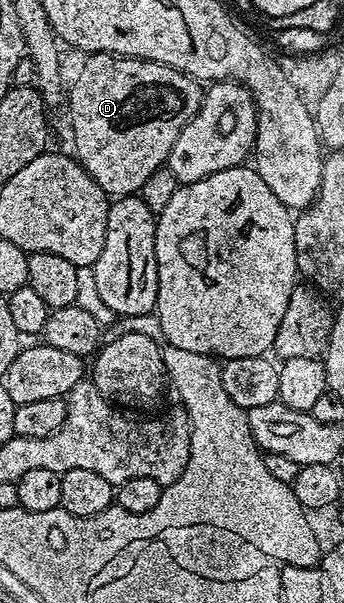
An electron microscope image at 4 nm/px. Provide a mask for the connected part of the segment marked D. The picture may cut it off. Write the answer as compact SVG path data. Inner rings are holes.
M91 54L86 59L84 68L81 69L80 76L74 83L68 86L68 104L70 100L70 130L74 133L74 150L79 162L85 166L86 171L100 184L100 188L107 196L134 196L141 191L142 185L158 169L167 165L172 144L180 136L180 132L192 120L194 113L202 106L204 90L199 79L190 77L189 74L181 74L179 70L173 70L170 66L165 66L162 62L148 62L140 58L124 58L113 54Z

